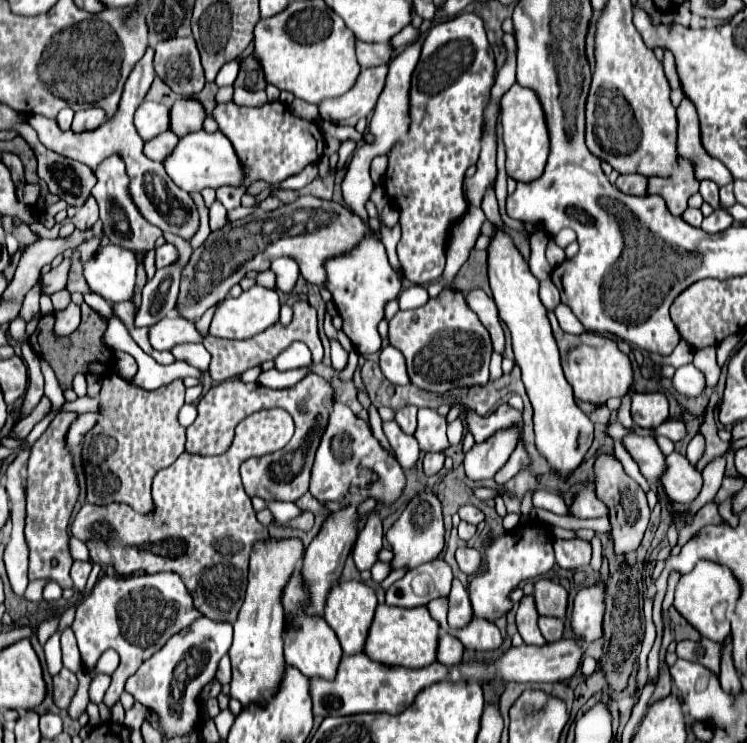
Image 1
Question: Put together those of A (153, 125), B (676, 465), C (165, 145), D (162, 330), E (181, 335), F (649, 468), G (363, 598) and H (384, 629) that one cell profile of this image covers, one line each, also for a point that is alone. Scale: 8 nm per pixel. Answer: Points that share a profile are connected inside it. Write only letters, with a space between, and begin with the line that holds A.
A
B
C
D E
F
G
H

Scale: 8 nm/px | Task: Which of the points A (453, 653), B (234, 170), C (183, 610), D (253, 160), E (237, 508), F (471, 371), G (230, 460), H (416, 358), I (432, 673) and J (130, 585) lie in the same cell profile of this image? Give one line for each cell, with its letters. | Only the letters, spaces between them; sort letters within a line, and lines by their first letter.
A
B
C J
D
E G
F H
I

